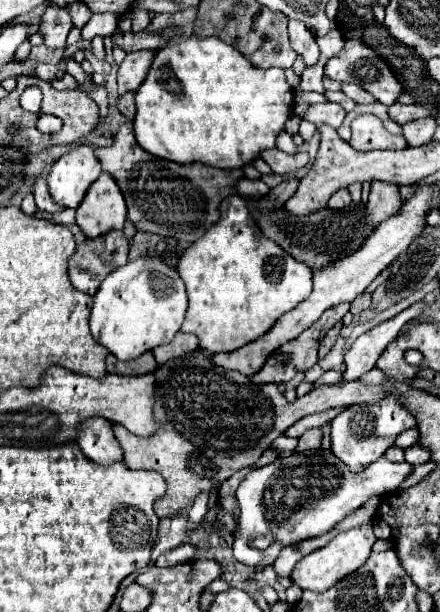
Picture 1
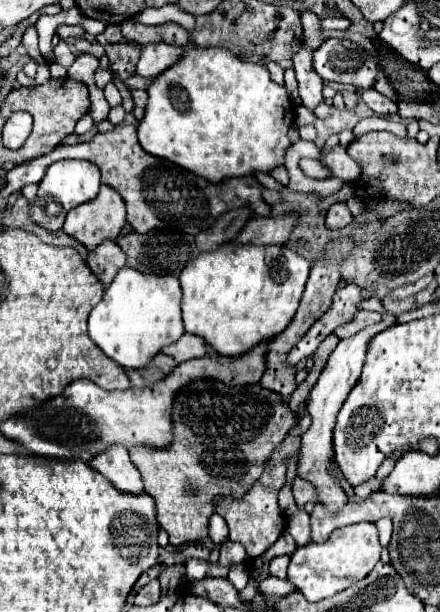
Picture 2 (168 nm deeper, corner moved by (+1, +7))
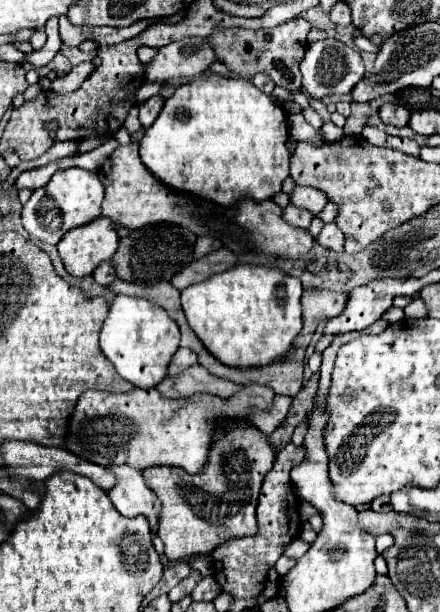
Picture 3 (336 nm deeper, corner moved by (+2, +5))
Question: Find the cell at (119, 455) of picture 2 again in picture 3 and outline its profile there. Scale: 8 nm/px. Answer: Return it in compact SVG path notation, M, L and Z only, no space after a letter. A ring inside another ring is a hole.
M108 467L112 471L118 471L118 487L110 491L110 499L120 515L126 517L146 517L152 531L158 529L160 519L160 503L158 497L146 487L144 477L140 471L134 471L132 467Z

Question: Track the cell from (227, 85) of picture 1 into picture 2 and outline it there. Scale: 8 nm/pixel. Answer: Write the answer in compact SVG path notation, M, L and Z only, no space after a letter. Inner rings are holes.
M189 45L175 65L155 77L147 87L147 95L145 115L137 127L139 143L147 153L185 167L191 173L201 173L201 177L207 177L209 181L253 175L255 171L269 173L273 167L283 165L283 153L287 145L291 145L287 131L295 115L285 87L271 79L267 67L243 63L223 47Z

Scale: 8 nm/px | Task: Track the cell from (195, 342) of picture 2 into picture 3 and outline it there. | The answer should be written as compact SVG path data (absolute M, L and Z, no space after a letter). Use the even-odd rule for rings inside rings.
M180 347L180 349L176 351L172 363L170 363L168 375L170 375L170 377L176 377L176 375L180 375L184 369L188 369L190 365L196 365L196 355L194 355L194 351Z

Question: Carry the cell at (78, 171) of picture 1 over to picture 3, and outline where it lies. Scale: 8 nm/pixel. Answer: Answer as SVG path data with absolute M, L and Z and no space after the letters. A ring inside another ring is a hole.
M86 169L56 171L48 185L36 189L22 211L24 229L42 243L56 245L70 229L82 227L100 217L100 205L104 199L104 187L96 173Z

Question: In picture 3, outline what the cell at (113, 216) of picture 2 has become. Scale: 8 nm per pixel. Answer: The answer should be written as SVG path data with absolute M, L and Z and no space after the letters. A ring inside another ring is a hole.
M98 217L86 227L68 231L58 243L58 255L66 271L74 277L92 275L94 269L110 261L118 247L118 235L114 223L106 217Z

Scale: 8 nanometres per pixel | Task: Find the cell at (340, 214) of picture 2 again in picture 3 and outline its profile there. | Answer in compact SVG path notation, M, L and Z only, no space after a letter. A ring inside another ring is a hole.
M326 223L324 229L320 231L320 235L316 237L316 241L322 247L326 247L330 251L336 251L336 253L340 253L344 249L344 233L334 223Z

